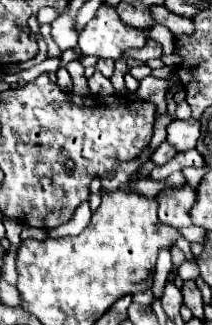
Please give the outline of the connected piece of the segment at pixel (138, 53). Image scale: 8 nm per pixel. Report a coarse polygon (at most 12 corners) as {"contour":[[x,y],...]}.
{"contour":[[151,37],[141,49],[125,51],[123,59],[133,57],[141,63],[161,57],[161,45]]}

